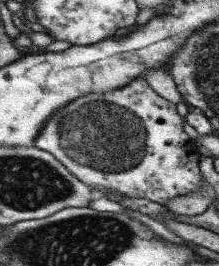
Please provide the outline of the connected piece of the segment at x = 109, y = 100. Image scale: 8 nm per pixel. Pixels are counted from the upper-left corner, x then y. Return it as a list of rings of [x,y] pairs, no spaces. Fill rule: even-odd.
[[[141,76],[131,78],[126,85],[110,93],[87,93],[67,107],[59,108],[51,115],[51,121],[43,125],[33,140],[33,146],[51,153],[94,192],[103,193],[105,189],[113,189],[123,197],[137,197],[163,204],[201,189],[200,151],[185,132],[176,105],[155,93]]]

